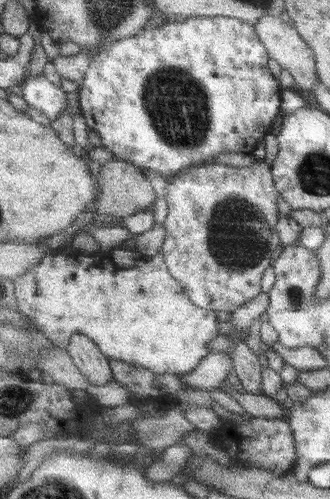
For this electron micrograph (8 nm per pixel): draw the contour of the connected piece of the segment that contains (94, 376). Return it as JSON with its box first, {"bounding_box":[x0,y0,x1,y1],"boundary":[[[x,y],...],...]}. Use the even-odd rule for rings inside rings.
{"bounding_box":[66,333,114,387],"boundary":[[[75,333],[66,349],[73,358],[75,365],[80,368],[80,371],[84,372],[84,376],[92,384],[103,387],[114,379],[109,359],[99,349],[99,345],[88,338],[88,335]]]}

